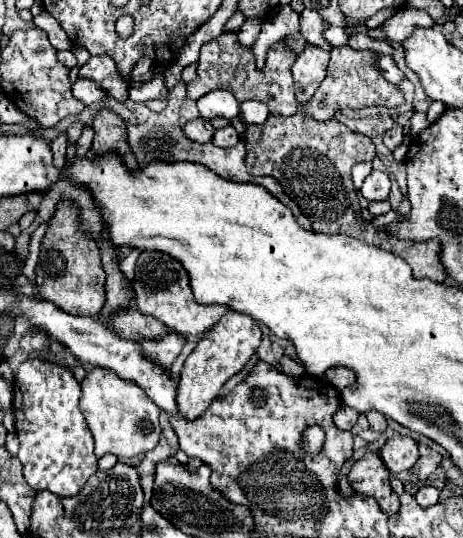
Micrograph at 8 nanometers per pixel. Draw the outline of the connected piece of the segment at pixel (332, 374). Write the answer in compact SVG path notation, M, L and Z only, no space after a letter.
M333 366L325 372L325 376L337 390L343 390L343 388L349 388L355 384L355 372L351 372L345 366Z

